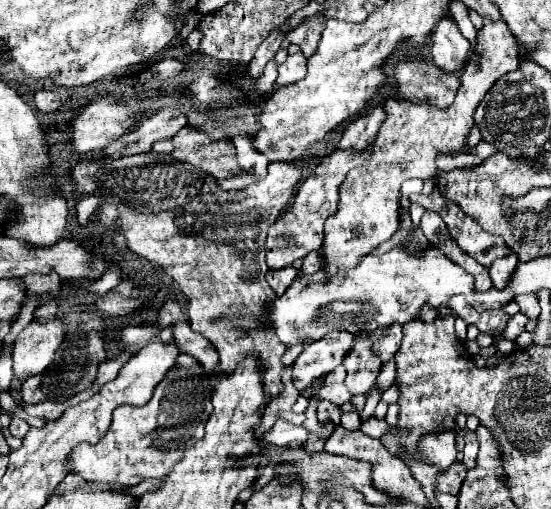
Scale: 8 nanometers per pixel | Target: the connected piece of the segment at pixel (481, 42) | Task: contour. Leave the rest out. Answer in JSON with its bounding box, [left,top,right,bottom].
[320,19,522,275]

